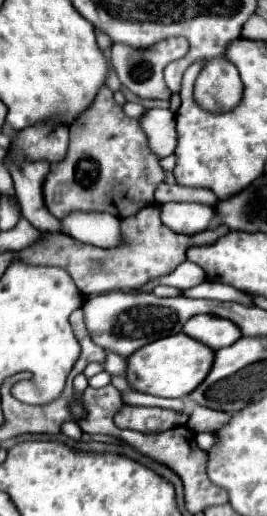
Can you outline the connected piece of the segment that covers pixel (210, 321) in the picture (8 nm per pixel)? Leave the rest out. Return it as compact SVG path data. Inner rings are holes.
M211 315L191 317L183 327L183 331L215 351L233 345L243 335L233 321L223 317L211 317Z

